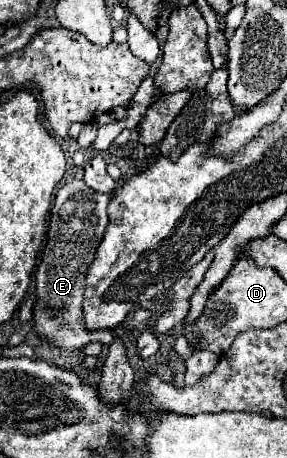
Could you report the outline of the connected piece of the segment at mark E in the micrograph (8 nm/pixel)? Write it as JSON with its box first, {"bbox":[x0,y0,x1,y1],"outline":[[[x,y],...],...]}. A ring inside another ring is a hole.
{"bbox":[34,179,112,351],"outline":[[[72,179],[62,185],[54,197],[50,211],[48,241],[36,267],[36,303],[34,303],[34,331],[42,343],[60,351],[76,351],[88,343],[112,341],[112,331],[84,331],[80,323],[80,303],[84,303],[84,271],[96,257],[96,247],[108,227],[106,205],[112,195],[92,191],[84,181]]]}

